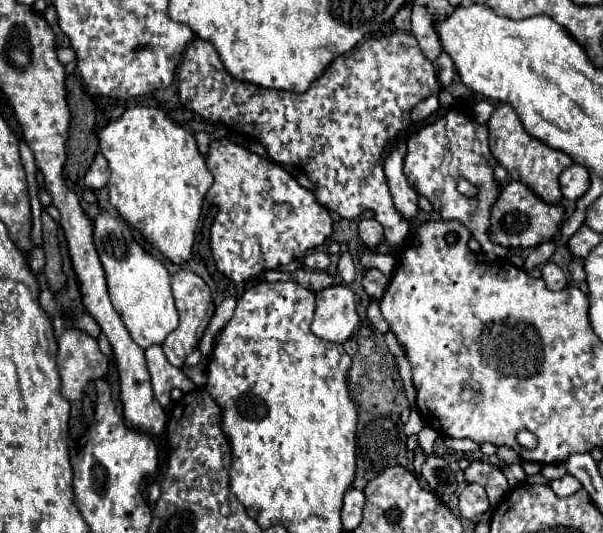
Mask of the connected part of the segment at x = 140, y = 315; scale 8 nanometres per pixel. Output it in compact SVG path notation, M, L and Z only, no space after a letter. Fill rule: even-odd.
M101 213L95 221L93 237L105 269L111 303L127 327L131 339L141 349L147 349L149 345L161 345L165 337L179 325L179 315L171 295L169 273L165 265L145 253L145 249L135 243L129 225L115 215Z

